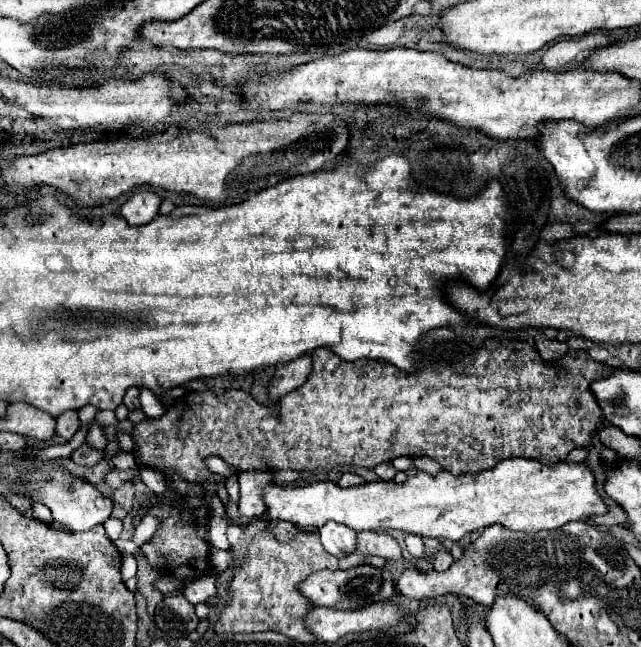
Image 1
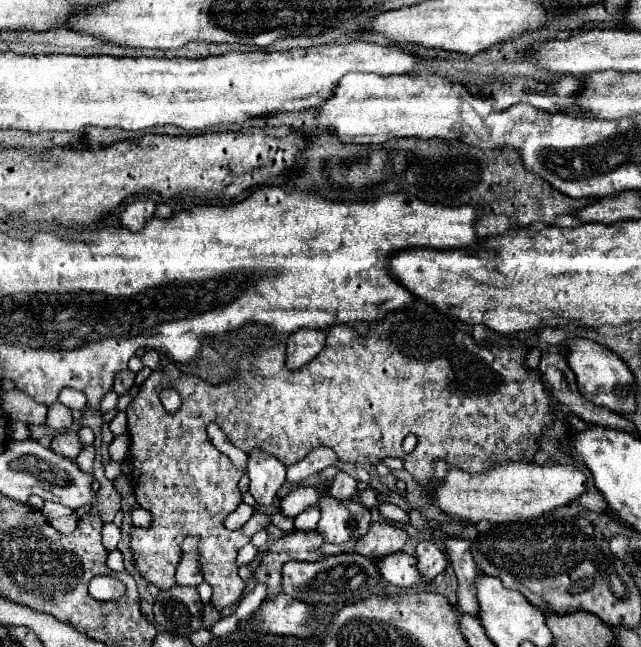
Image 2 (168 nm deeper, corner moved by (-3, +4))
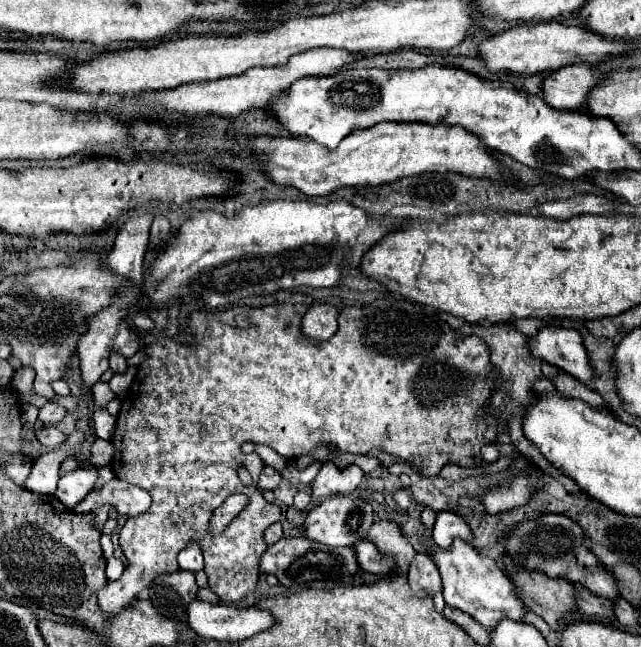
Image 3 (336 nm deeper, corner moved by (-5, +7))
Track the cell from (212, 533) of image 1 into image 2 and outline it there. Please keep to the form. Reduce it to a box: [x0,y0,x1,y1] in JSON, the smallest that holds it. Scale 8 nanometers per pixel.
[223,502,253,530]

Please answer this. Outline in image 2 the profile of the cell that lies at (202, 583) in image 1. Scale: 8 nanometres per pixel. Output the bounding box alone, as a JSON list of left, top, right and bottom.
[177,536,203,586]

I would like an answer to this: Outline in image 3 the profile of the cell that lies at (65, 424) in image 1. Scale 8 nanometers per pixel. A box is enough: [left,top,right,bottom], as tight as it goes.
[39,401,67,425]

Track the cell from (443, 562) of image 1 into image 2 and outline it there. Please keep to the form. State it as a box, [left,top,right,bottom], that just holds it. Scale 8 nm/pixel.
[417,542,447,582]

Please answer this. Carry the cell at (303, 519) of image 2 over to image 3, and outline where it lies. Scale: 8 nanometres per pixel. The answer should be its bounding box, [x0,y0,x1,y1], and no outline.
[313,463,363,501]

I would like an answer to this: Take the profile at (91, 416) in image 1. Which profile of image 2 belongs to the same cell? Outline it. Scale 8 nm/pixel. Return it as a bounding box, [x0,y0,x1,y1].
[59,388,87,410]

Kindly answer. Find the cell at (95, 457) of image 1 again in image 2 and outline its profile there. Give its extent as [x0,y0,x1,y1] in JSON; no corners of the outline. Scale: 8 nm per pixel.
[51,432,81,460]

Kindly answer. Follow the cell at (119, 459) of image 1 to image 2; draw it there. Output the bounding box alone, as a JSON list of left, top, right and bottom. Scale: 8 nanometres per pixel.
[109,434,129,462]

